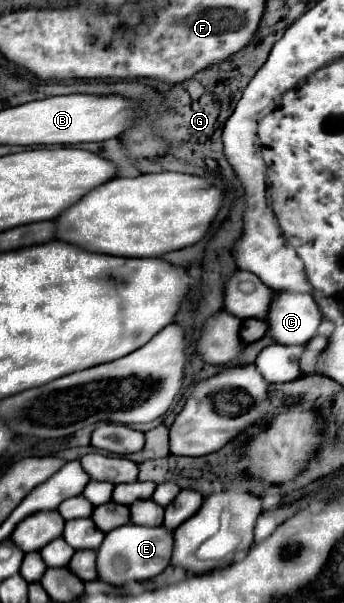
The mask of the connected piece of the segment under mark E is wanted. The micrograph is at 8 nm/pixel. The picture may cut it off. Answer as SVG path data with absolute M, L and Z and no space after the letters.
M127 523L105 535L97 551L97 571L99 577L111 585L123 585L127 581L143 581L159 575L171 561L173 555L173 531L167 527L145 527Z

